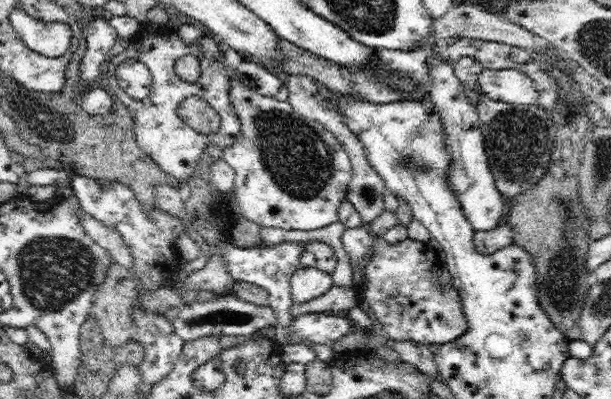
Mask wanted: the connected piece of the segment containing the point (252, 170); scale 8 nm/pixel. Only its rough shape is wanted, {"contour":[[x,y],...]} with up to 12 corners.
{"contour":[[234,76],[236,219],[310,231],[339,220],[352,165],[287,101]]}

